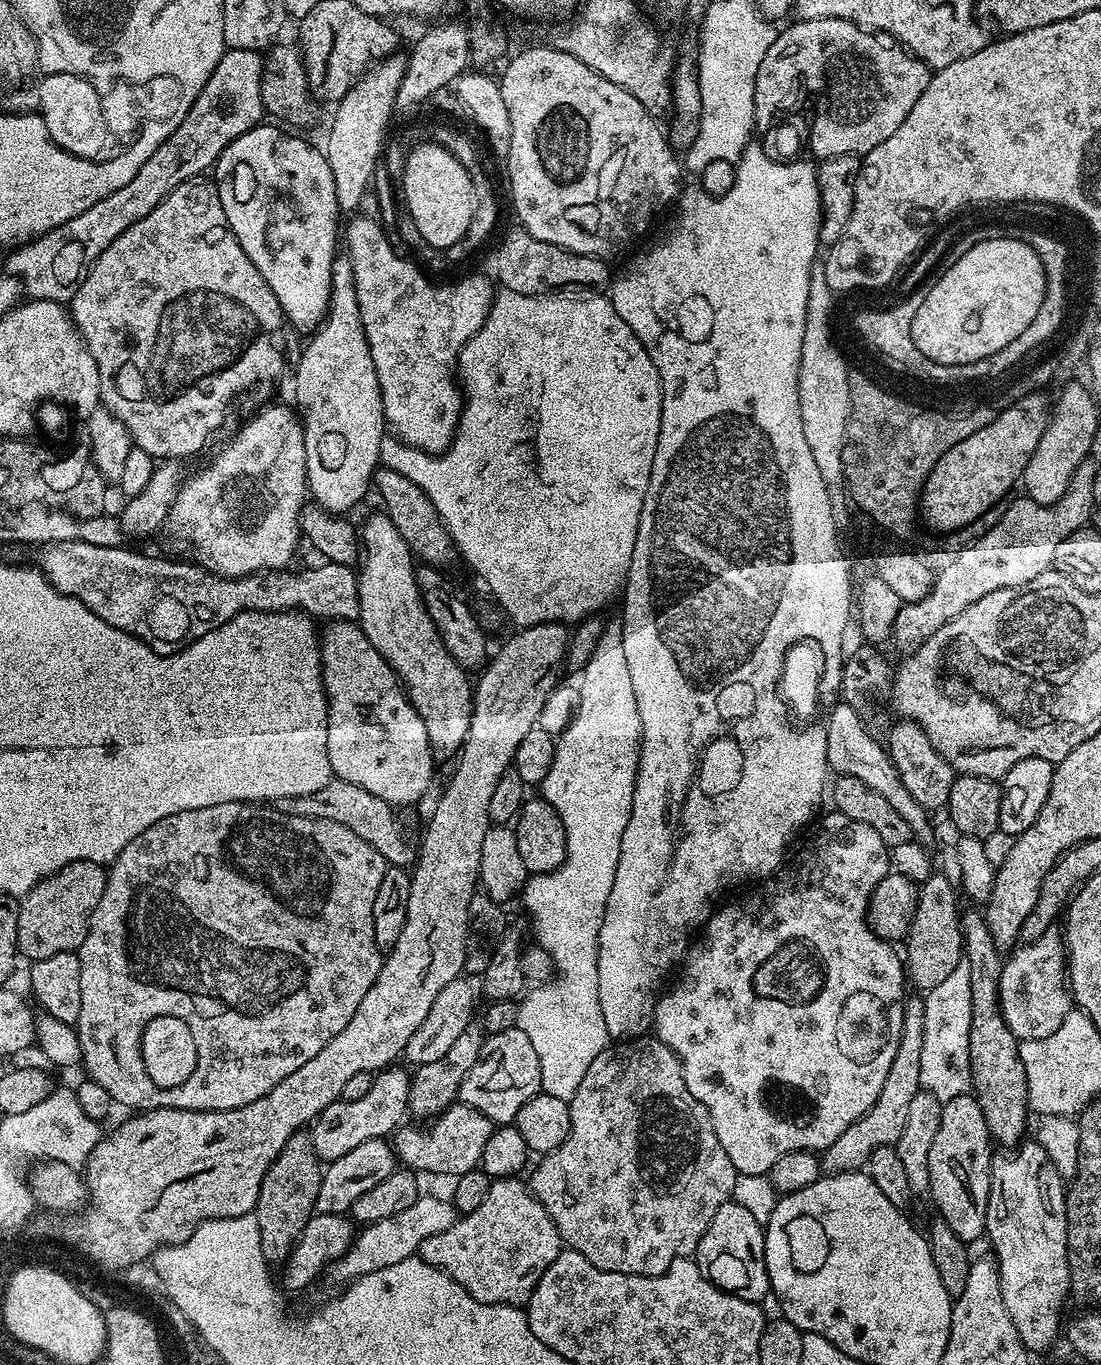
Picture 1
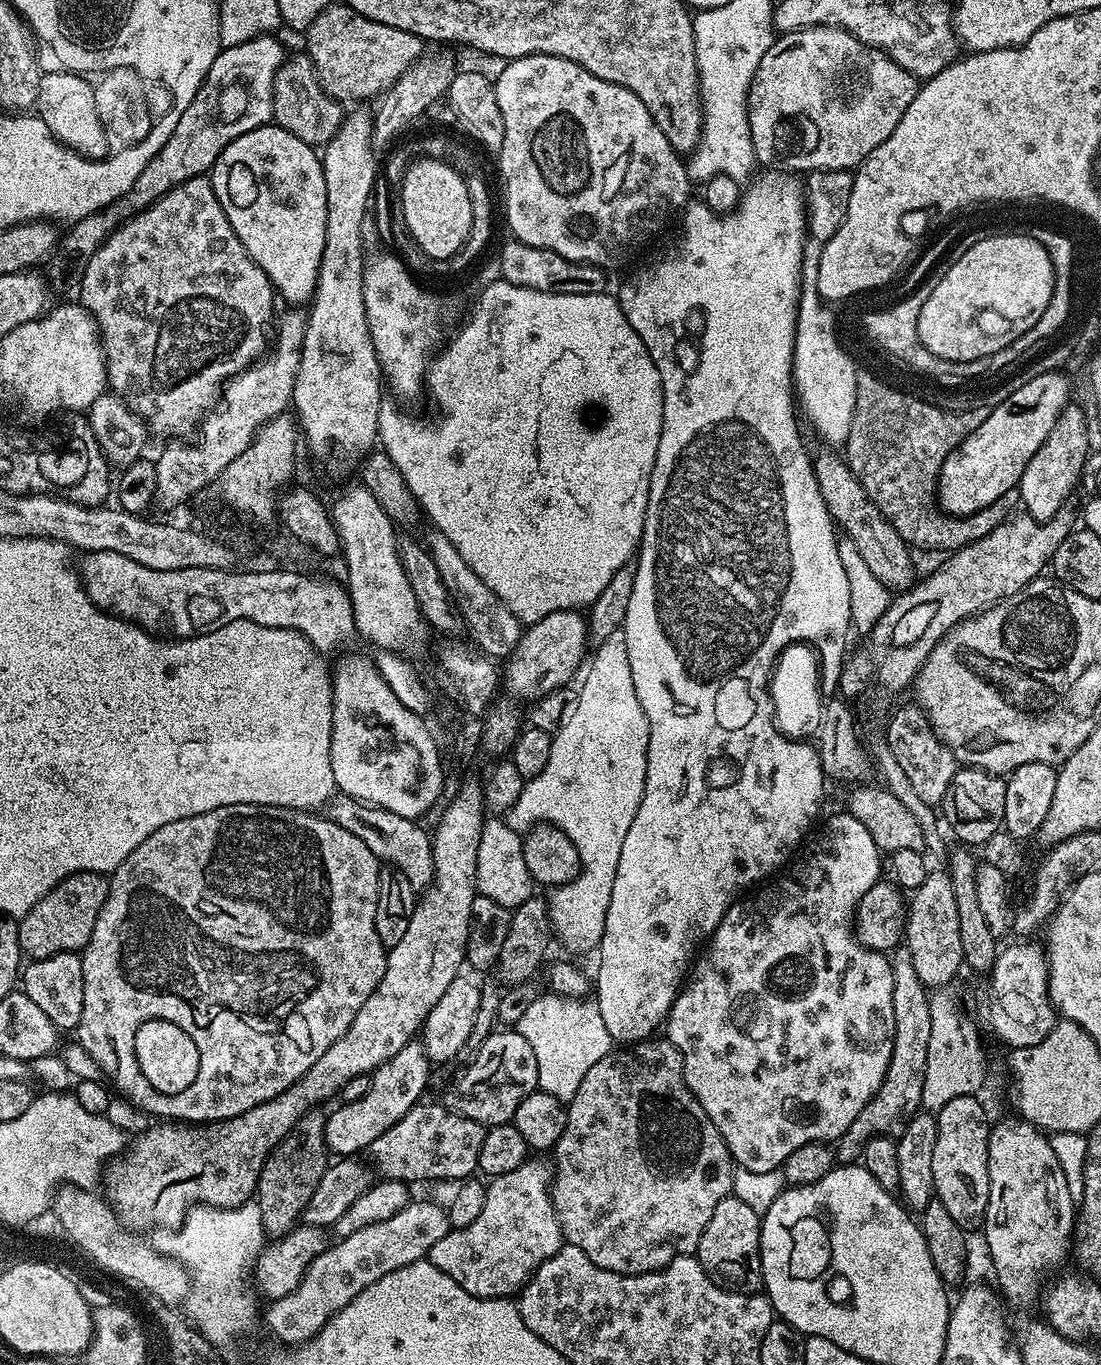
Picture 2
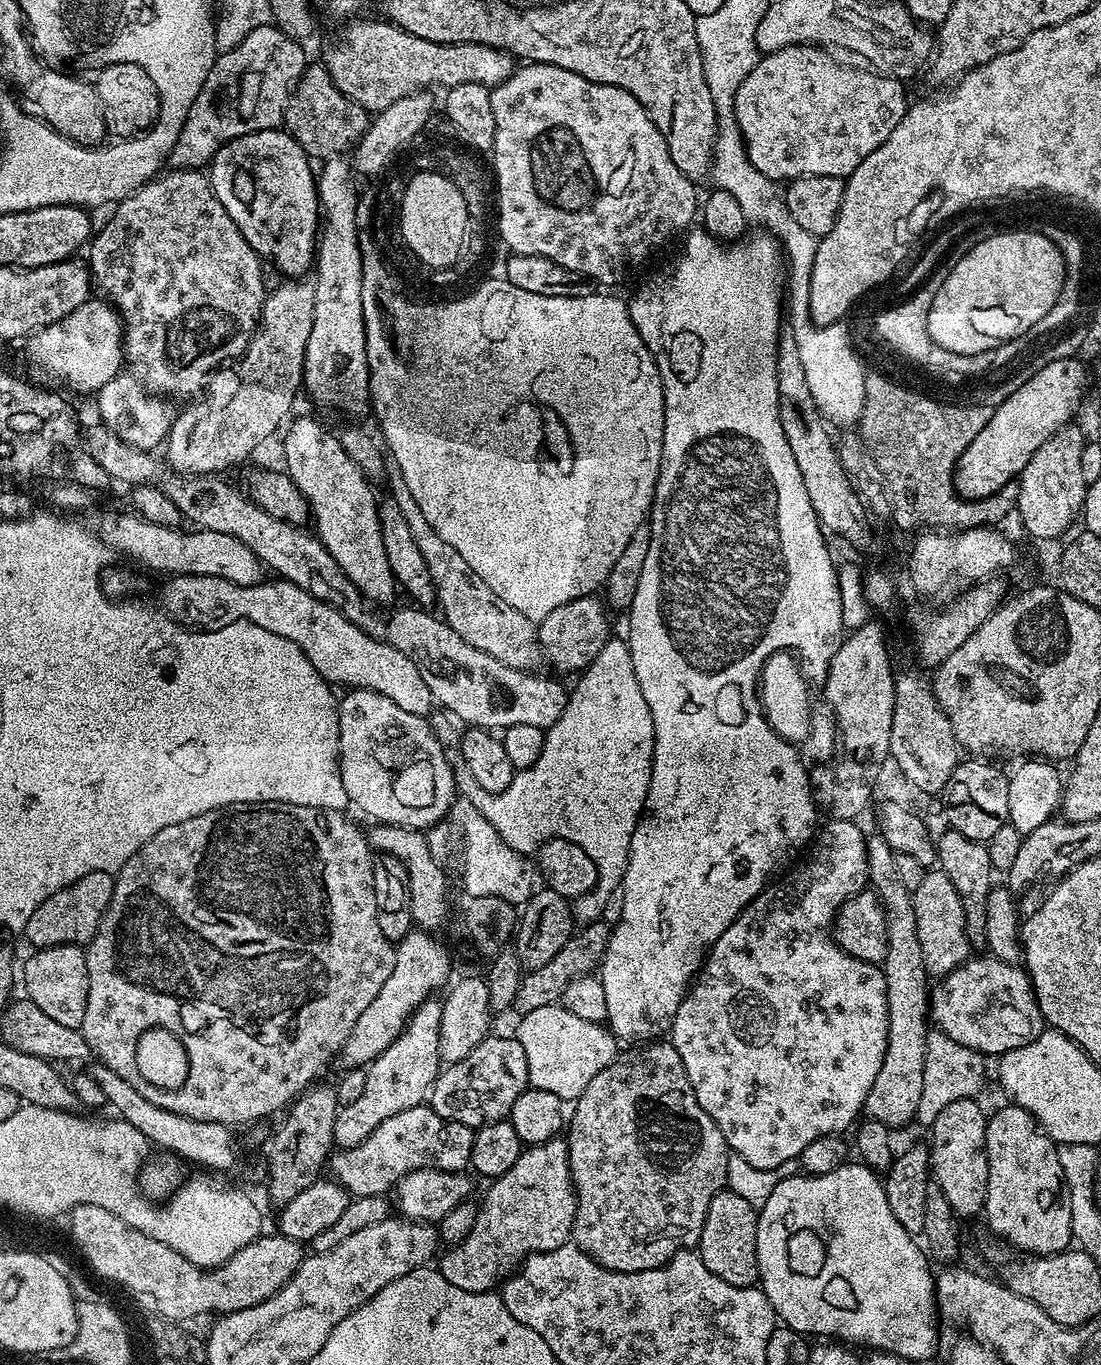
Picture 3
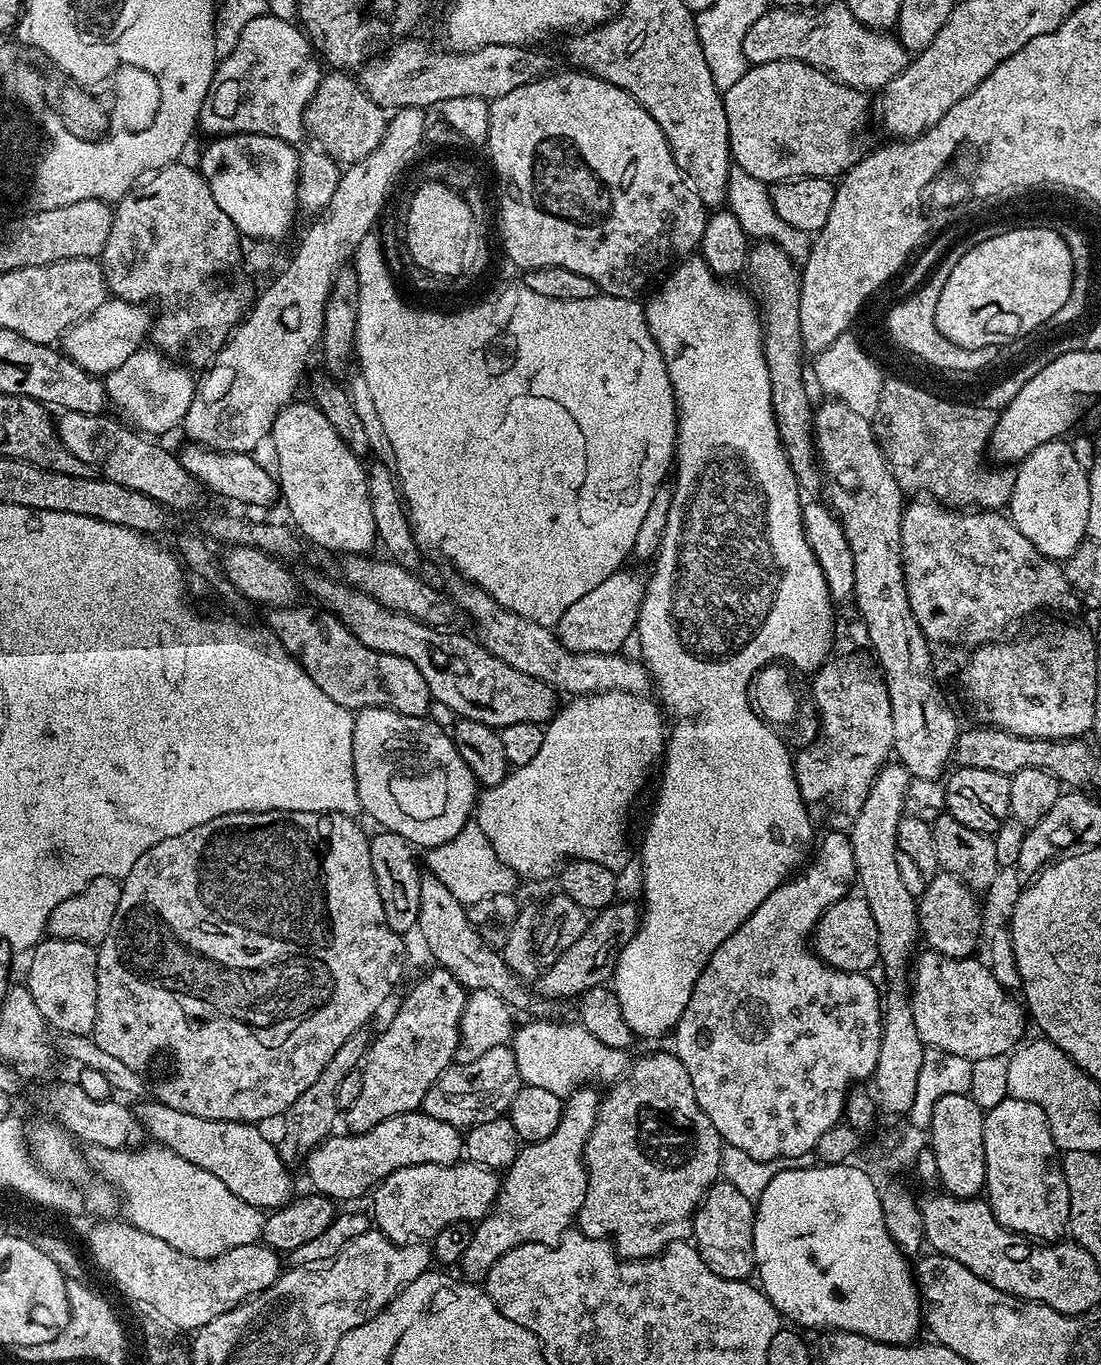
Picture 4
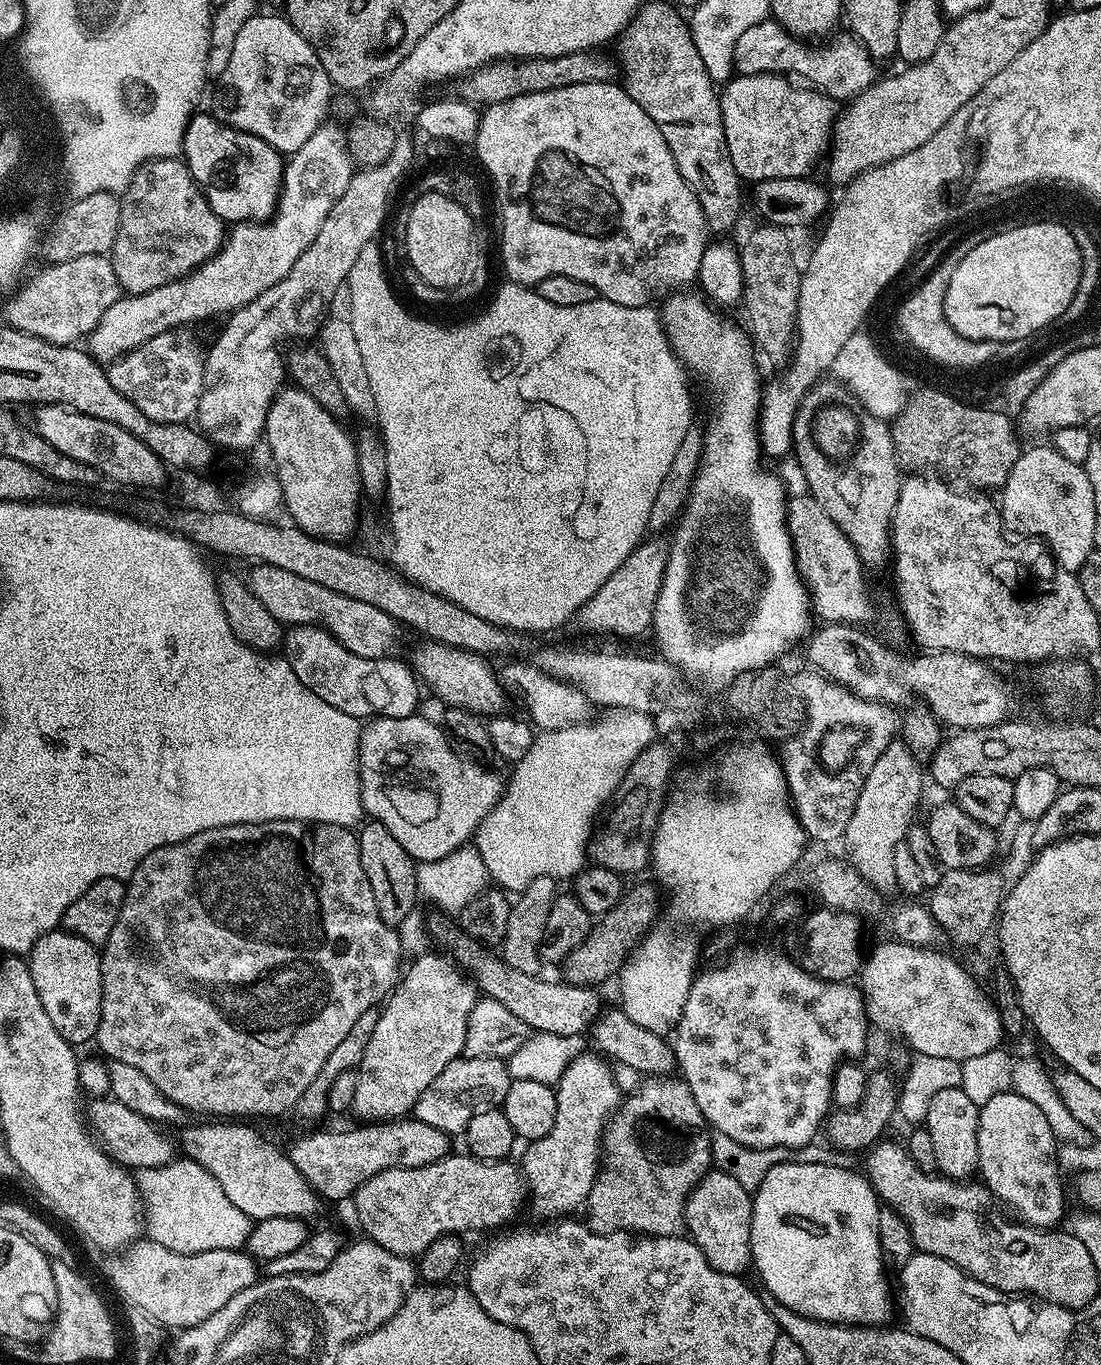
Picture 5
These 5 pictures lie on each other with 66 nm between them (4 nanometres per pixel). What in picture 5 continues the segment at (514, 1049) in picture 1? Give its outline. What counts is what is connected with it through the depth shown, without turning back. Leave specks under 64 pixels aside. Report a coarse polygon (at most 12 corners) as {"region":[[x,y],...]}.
{"region":[[457,1058],[422,1090],[415,1119],[449,1134],[500,1108],[505,1061]]}

